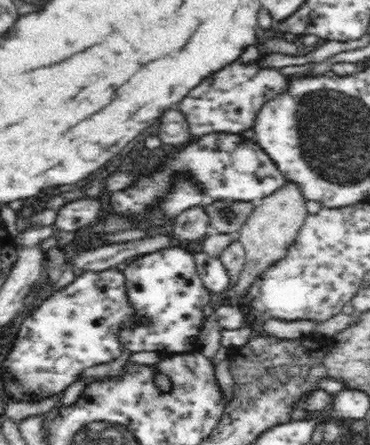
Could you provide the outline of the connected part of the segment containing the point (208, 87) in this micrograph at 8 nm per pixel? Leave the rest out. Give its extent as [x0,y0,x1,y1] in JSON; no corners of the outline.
[177,61,289,140]

